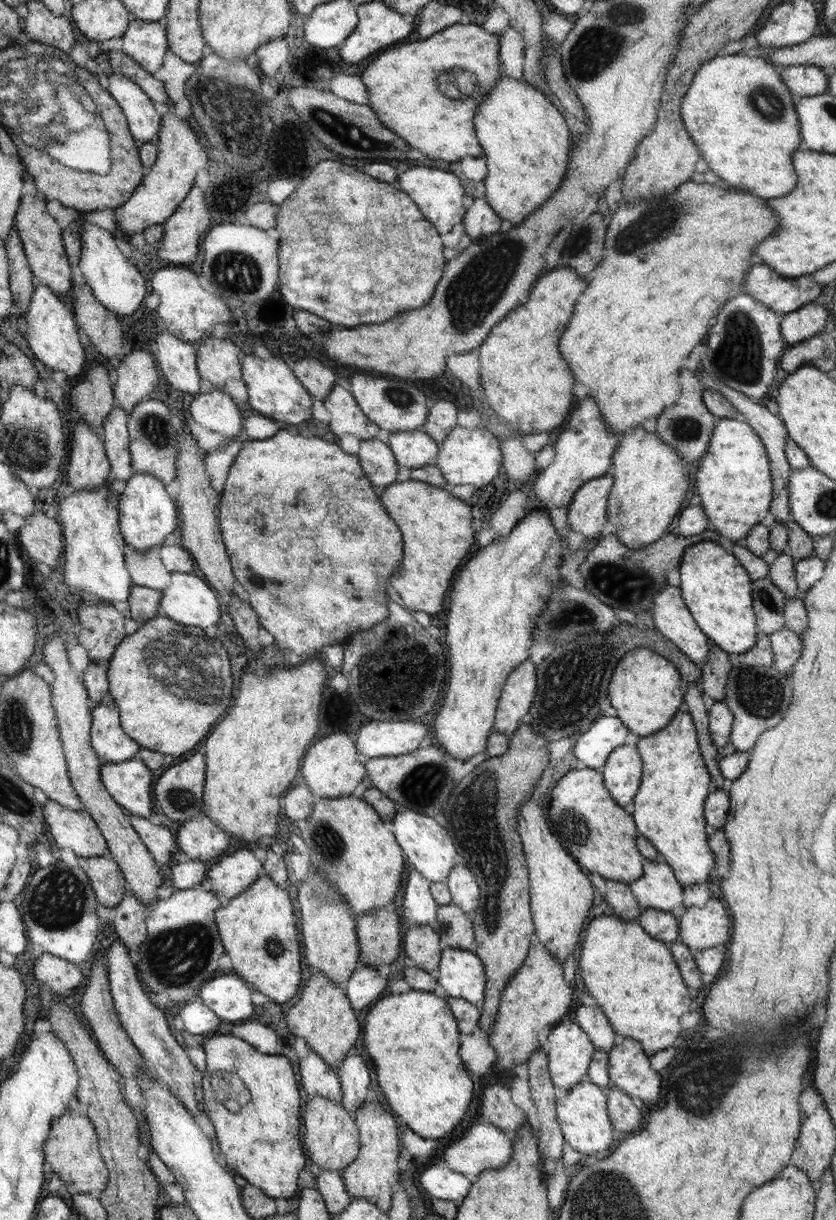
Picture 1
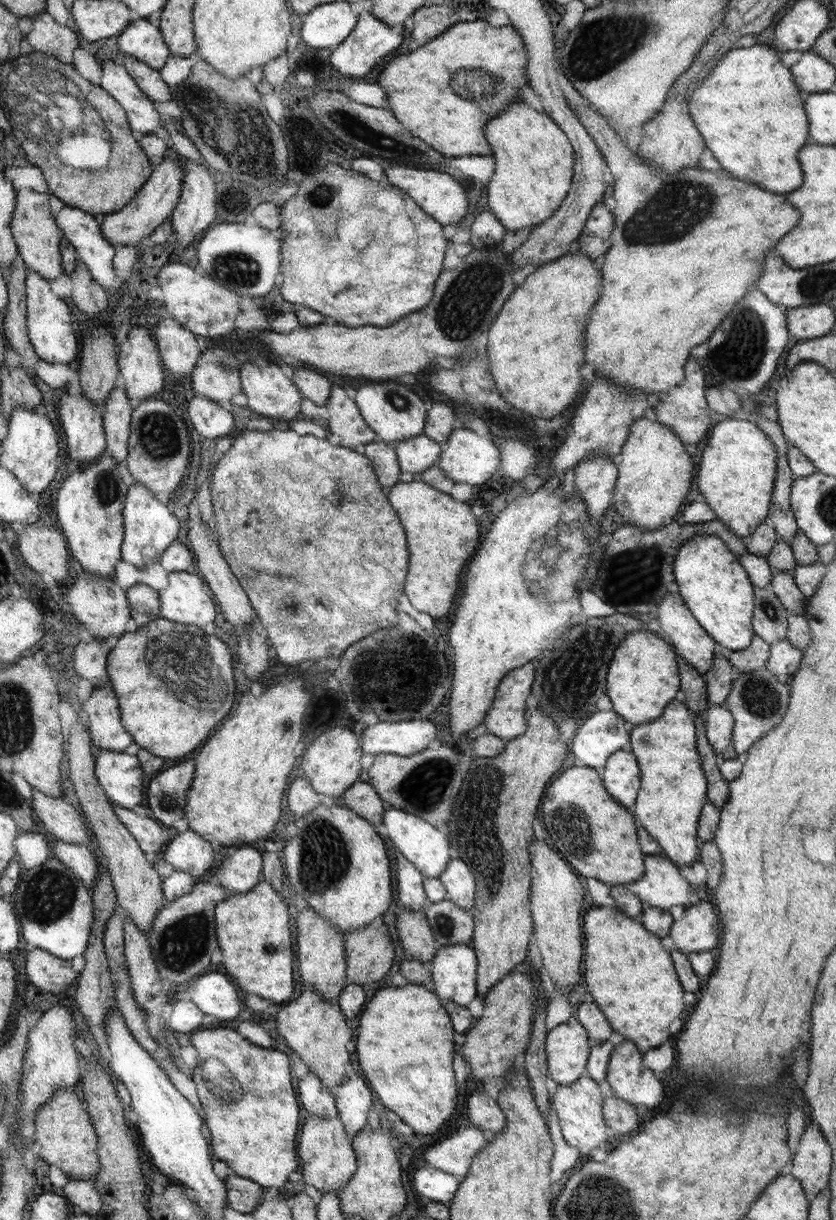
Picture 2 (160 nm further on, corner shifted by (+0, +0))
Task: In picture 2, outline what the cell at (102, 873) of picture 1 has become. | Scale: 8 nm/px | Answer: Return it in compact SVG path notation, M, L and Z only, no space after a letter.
M53 838L51 854L67 866L89 889L99 875L99 862L94 849L85 844L64 842Z

